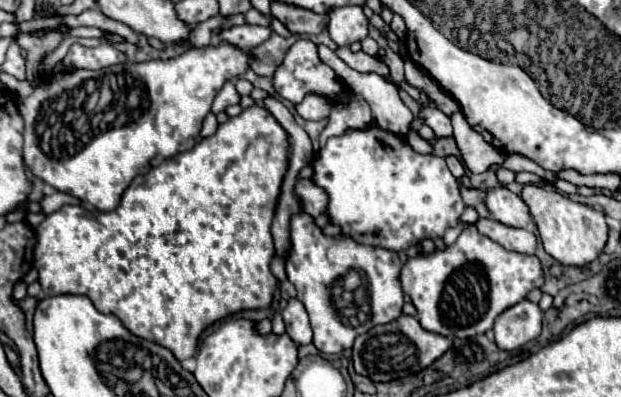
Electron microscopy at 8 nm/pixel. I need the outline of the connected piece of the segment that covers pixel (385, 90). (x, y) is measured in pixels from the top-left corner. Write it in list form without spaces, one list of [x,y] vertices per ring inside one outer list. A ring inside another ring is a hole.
[[[319,45],[317,51],[319,51],[319,57],[321,57],[333,71],[337,71],[337,75],[339,75],[357,95],[361,95],[361,97],[369,103],[369,107],[371,107],[371,111],[373,111],[373,123],[375,123],[377,127],[381,127],[383,131],[401,135],[401,137],[405,137],[405,135],[409,133],[409,125],[411,125],[413,115],[411,115],[409,107],[401,101],[399,89],[397,89],[395,83],[391,83],[389,79],[381,77],[379,73],[359,73],[359,71],[347,67],[333,51],[331,51],[329,47],[325,47],[325,45]]]

